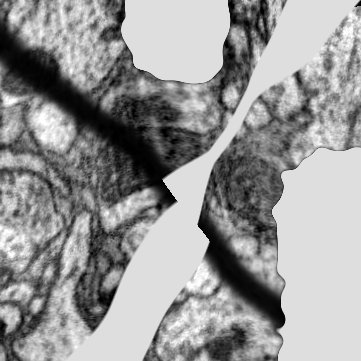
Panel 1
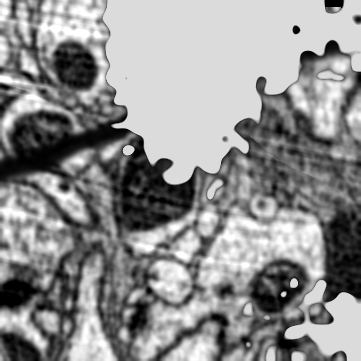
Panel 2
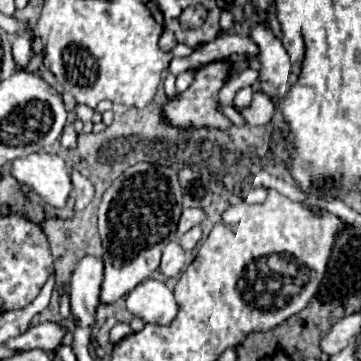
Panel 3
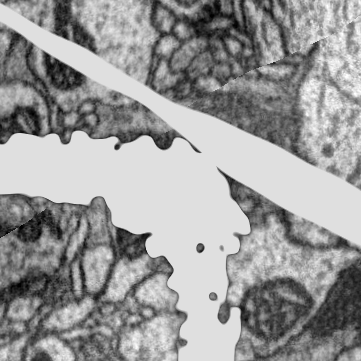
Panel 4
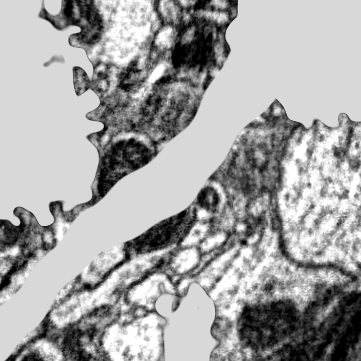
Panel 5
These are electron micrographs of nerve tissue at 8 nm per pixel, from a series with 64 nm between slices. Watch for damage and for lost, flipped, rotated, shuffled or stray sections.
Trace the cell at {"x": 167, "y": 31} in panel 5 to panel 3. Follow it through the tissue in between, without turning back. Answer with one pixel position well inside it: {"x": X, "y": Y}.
{"x": 226, "y": 45}

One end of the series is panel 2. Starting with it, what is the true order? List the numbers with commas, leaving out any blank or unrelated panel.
2, 1, 3, 4, 5

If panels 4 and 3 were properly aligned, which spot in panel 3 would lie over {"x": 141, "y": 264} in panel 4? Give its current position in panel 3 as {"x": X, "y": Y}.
{"x": 134, "y": 269}

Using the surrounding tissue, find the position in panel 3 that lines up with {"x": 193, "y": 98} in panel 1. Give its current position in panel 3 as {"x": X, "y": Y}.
{"x": 213, "y": 105}

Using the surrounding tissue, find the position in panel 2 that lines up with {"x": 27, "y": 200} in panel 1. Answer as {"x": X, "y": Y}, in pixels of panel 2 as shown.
{"x": 29, "y": 208}

